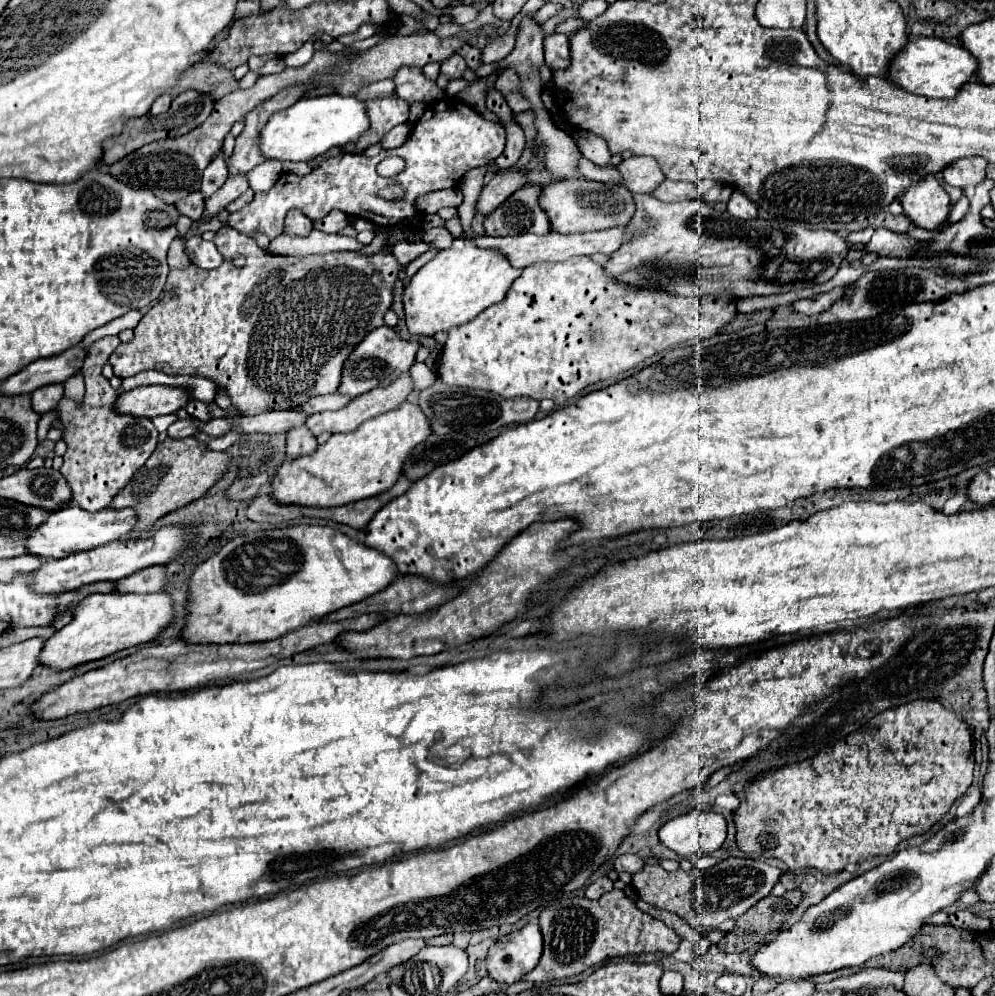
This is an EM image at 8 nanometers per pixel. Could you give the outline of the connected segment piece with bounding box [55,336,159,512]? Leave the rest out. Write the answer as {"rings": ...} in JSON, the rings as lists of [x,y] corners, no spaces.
{"rings":[[[107,336],[91,344],[89,356],[81,368],[87,386],[85,398],[75,404],[75,400],[59,400],[57,412],[63,426],[63,440],[67,452],[63,454],[63,476],[73,490],[73,502],[83,510],[103,510],[111,504],[115,494],[125,488],[131,476],[147,462],[157,446],[157,428],[149,418],[135,418],[115,412],[115,400],[119,390],[111,388],[109,380],[101,374],[103,364],[109,360],[111,352],[119,346],[117,336]]]}

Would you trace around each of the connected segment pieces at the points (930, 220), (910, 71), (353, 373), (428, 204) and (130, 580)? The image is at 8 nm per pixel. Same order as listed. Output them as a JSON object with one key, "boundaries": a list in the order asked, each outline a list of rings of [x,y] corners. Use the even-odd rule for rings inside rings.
{"boundaries":[[[[935,176],[913,184],[905,194],[897,198],[909,216],[909,220],[925,230],[937,230],[947,224],[949,216],[949,194],[937,182]]],[[[913,38],[909,40],[895,58],[891,58],[891,68],[887,70],[887,78],[899,88],[921,94],[927,98],[953,98],[959,88],[973,78],[977,68],[975,58],[963,48],[941,38]]],[[[381,326],[371,330],[365,340],[361,340],[351,356],[347,358],[347,364],[343,364],[343,376],[341,376],[341,384],[339,384],[339,394],[341,396],[351,396],[357,398],[377,386],[389,386],[391,382],[395,382],[403,372],[407,372],[413,362],[415,362],[415,352],[417,352],[419,344],[417,342],[407,342],[401,340],[393,328],[389,326]]],[[[451,188],[451,190],[439,190],[439,192],[431,192],[425,194],[417,200],[417,208],[423,214],[435,214],[437,210],[445,208],[445,206],[459,206],[463,202],[463,192],[459,188]]],[[[149,566],[115,582],[115,592],[159,592],[163,588],[163,566]]]]}

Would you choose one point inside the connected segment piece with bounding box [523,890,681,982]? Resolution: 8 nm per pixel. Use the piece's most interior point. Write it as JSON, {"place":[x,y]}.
{"place":[579,933]}

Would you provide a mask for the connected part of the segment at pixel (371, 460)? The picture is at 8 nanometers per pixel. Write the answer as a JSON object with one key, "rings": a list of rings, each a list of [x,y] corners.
{"rings":[[[405,402],[397,410],[381,414],[363,422],[355,432],[331,434],[331,438],[317,446],[313,454],[295,460],[285,458],[271,478],[271,496],[279,504],[299,504],[333,508],[345,506],[363,498],[377,496],[389,490],[401,476],[401,466],[411,448],[431,434],[429,420],[415,402]]]}

